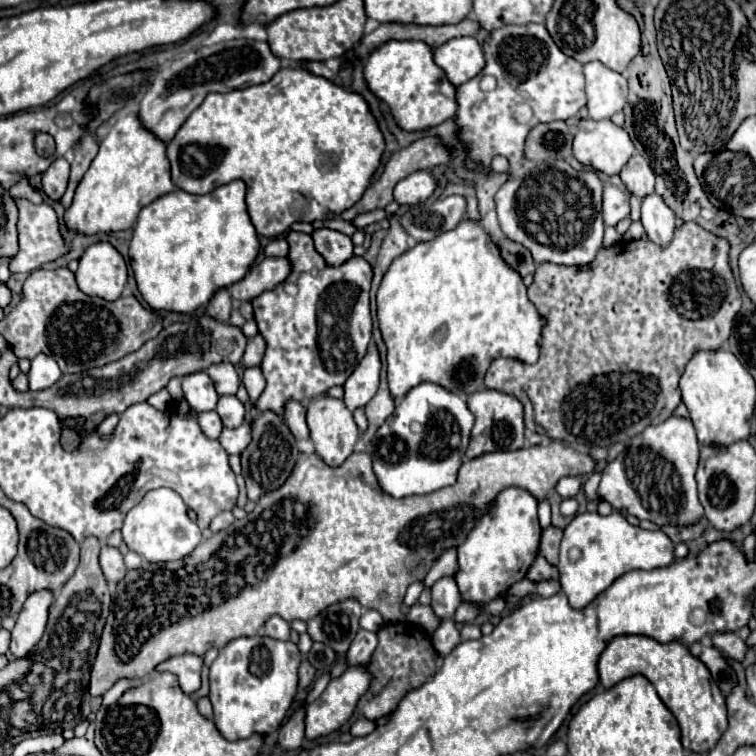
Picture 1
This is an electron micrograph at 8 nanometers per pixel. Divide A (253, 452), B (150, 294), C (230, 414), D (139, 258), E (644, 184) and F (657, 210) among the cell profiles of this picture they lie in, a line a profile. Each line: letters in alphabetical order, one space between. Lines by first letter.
A
B D
C
E
F

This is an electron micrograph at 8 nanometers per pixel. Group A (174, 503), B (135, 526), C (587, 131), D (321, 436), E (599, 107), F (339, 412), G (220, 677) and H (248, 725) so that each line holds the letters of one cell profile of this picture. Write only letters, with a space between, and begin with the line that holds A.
A B
C
D F
E
G H

